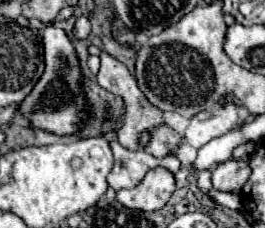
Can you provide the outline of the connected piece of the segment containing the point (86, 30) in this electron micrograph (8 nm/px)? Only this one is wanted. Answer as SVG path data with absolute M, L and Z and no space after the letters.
M80 17L80 19L76 21L76 25L74 25L72 33L74 33L74 37L76 37L76 39L86 39L86 37L90 35L90 21L88 21L88 19L84 19L84 17Z

